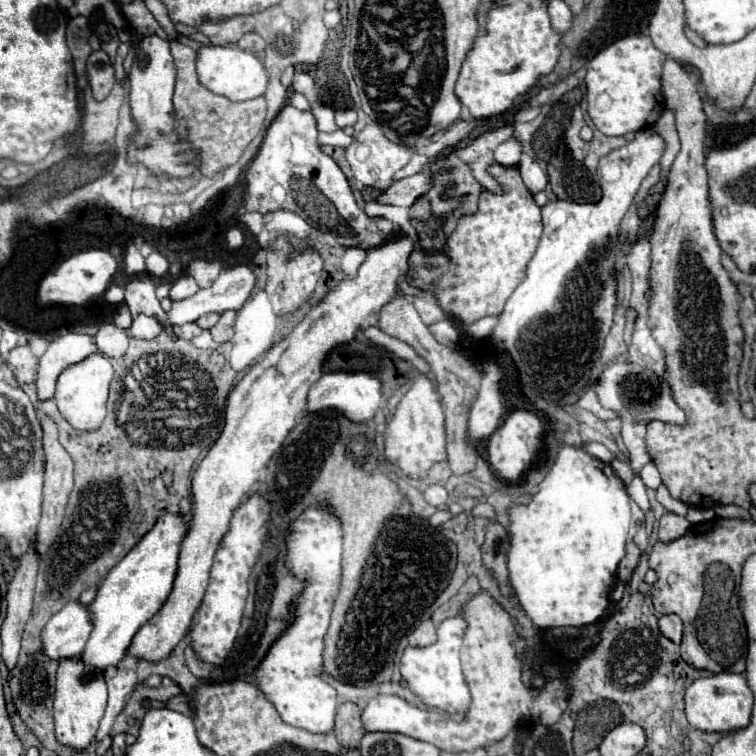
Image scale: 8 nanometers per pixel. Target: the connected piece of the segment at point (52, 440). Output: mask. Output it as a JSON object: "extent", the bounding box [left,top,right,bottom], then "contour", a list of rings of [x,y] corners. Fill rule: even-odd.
{"extent":[36,418,74,556],"contour":[[[42,418],[42,430],[44,430],[44,454],[46,454],[46,476],[44,476],[44,506],[42,506],[42,518],[38,524],[38,532],[36,532],[36,552],[42,556],[50,550],[52,542],[56,542],[58,538],[58,530],[60,524],[64,520],[64,510],[68,504],[68,496],[72,492],[74,486],[74,466],[72,466],[72,458],[68,456],[68,452],[62,448],[62,444],[58,442],[58,430],[56,424],[50,418]]]}

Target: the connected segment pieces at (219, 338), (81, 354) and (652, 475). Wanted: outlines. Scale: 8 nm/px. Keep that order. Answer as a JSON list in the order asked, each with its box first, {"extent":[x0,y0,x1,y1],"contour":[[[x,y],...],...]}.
[{"extent":[210,312,236,344],"contour":[[[224,312],[224,314],[220,314],[220,320],[216,322],[216,326],[212,326],[210,328],[210,334],[212,334],[212,338],[218,342],[218,344],[222,344],[222,342],[228,342],[230,338],[232,338],[232,326],[234,326],[234,318],[236,318],[236,312]]]},{"extent":[36,332,98,400],"contour":[[[68,332],[68,334],[62,334],[62,336],[54,338],[48,344],[44,356],[40,358],[38,378],[36,378],[38,396],[42,400],[52,398],[60,372],[66,366],[82,362],[86,356],[90,356],[94,352],[98,352],[98,348],[96,348],[94,338],[90,338],[90,336]]]},{"extent":[640,462,662,488],"contour":[[[648,462],[642,470],[640,470],[640,476],[642,476],[642,480],[644,480],[644,484],[648,486],[648,488],[658,488],[660,484],[662,484],[662,480],[660,480],[660,474],[658,474],[658,470],[656,470],[656,466],[652,464],[652,462]]]}]

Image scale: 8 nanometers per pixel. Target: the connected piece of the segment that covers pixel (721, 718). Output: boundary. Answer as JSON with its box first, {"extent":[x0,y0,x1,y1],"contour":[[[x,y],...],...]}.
{"extent":[686,674,752,732],"contour":[[[714,674],[710,678],[694,680],[686,690],[686,716],[690,726],[702,732],[730,732],[742,730],[750,722],[752,714],[752,692],[742,674]]]}

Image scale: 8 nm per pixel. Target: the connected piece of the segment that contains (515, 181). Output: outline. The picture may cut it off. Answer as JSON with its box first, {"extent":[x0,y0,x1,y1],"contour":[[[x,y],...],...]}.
{"extent":[406,164,542,324],"contour":[[[490,164],[488,172],[498,180],[502,194],[494,194],[490,190],[484,190],[478,198],[478,212],[472,216],[460,216],[456,230],[446,238],[446,246],[440,252],[424,252],[424,250],[412,250],[408,258],[408,274],[406,282],[418,290],[434,290],[436,292],[436,304],[456,316],[462,324],[472,324],[484,316],[496,316],[502,312],[506,300],[516,290],[516,286],[524,280],[526,266],[530,258],[536,252],[538,240],[542,236],[542,216],[540,206],[536,206],[532,192],[524,186],[520,178],[518,166],[502,166],[502,164]]]}

